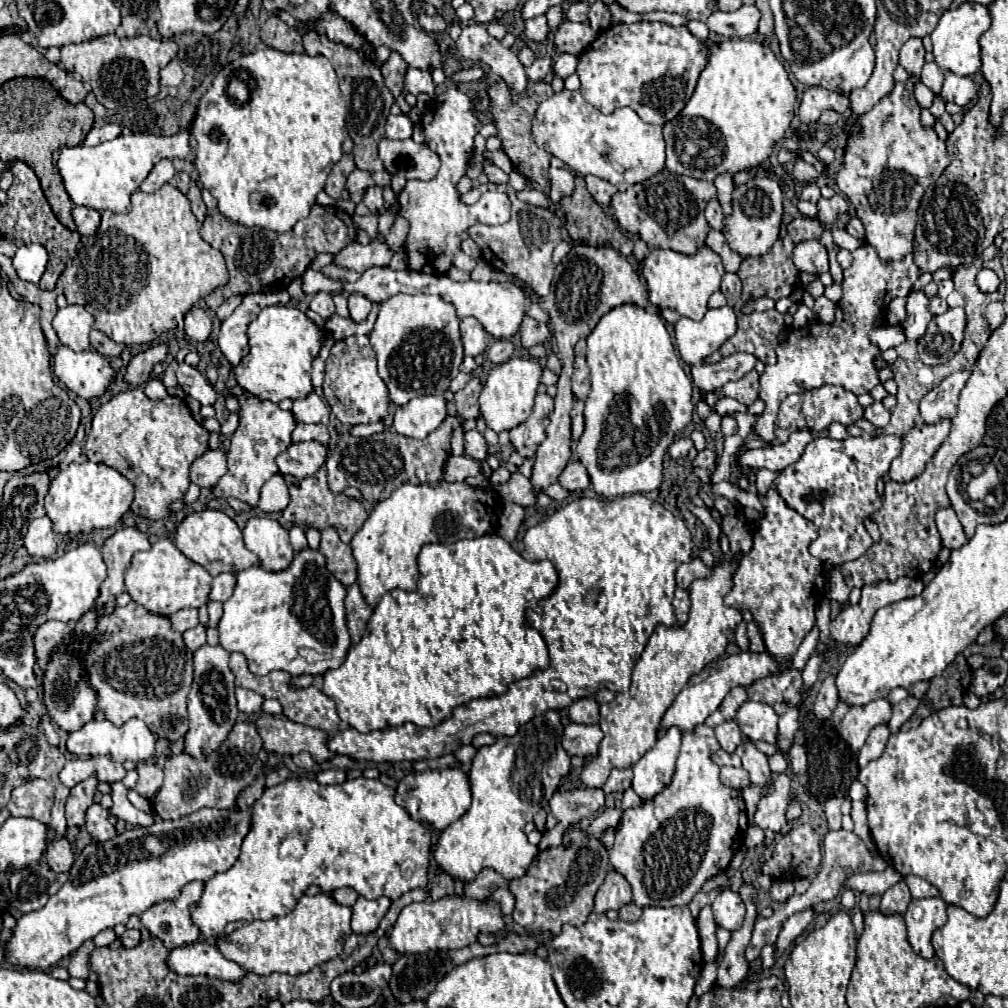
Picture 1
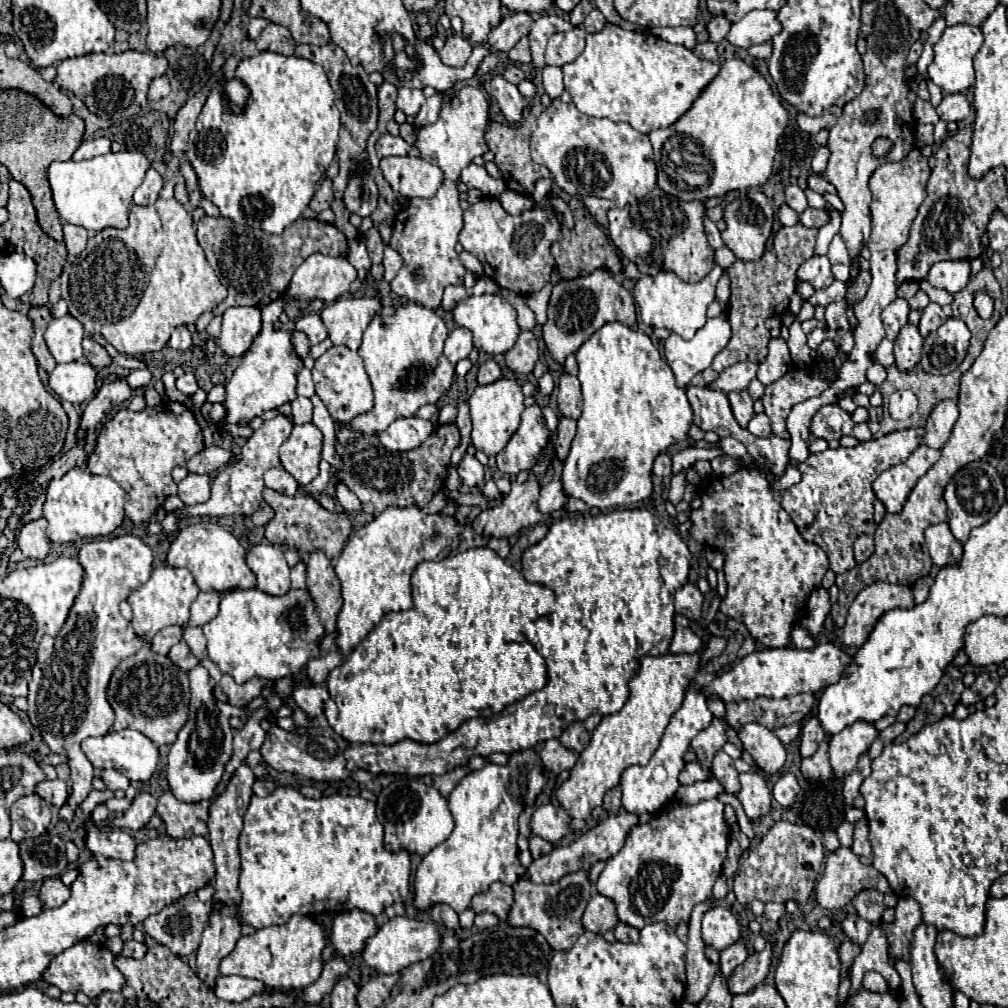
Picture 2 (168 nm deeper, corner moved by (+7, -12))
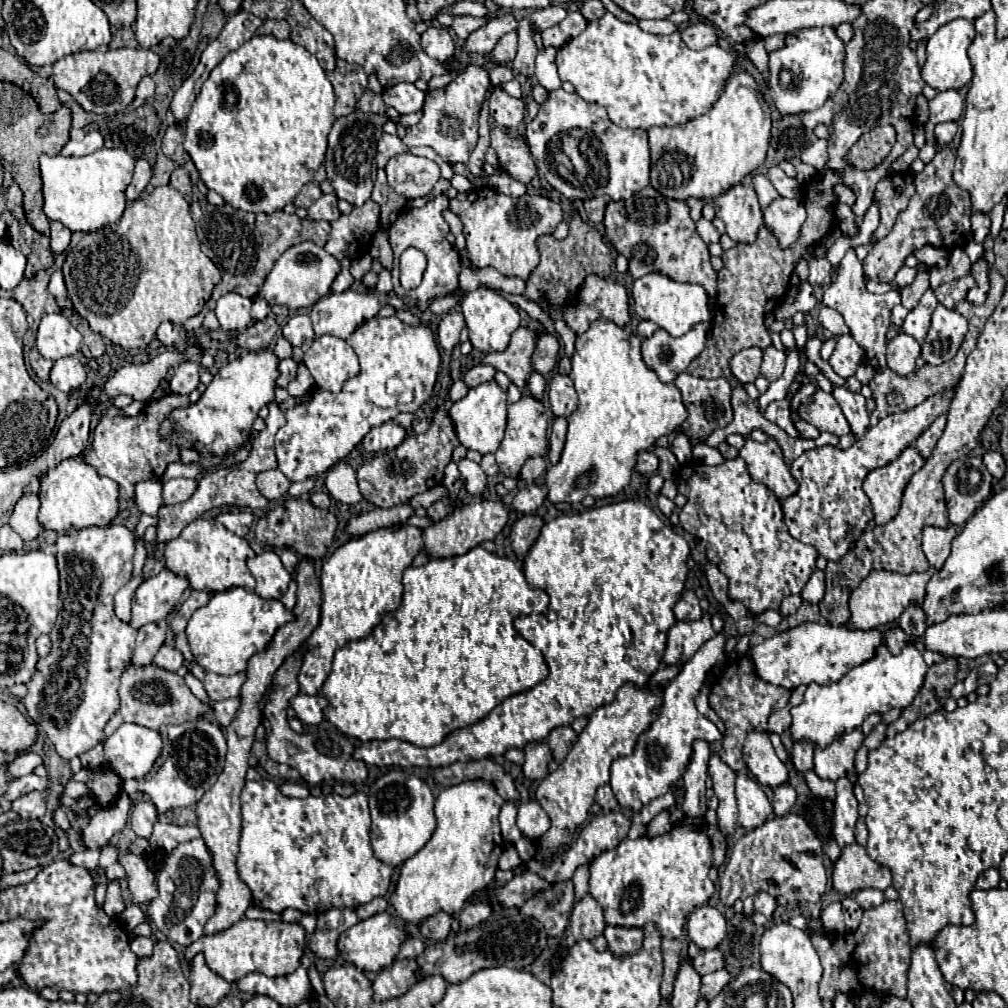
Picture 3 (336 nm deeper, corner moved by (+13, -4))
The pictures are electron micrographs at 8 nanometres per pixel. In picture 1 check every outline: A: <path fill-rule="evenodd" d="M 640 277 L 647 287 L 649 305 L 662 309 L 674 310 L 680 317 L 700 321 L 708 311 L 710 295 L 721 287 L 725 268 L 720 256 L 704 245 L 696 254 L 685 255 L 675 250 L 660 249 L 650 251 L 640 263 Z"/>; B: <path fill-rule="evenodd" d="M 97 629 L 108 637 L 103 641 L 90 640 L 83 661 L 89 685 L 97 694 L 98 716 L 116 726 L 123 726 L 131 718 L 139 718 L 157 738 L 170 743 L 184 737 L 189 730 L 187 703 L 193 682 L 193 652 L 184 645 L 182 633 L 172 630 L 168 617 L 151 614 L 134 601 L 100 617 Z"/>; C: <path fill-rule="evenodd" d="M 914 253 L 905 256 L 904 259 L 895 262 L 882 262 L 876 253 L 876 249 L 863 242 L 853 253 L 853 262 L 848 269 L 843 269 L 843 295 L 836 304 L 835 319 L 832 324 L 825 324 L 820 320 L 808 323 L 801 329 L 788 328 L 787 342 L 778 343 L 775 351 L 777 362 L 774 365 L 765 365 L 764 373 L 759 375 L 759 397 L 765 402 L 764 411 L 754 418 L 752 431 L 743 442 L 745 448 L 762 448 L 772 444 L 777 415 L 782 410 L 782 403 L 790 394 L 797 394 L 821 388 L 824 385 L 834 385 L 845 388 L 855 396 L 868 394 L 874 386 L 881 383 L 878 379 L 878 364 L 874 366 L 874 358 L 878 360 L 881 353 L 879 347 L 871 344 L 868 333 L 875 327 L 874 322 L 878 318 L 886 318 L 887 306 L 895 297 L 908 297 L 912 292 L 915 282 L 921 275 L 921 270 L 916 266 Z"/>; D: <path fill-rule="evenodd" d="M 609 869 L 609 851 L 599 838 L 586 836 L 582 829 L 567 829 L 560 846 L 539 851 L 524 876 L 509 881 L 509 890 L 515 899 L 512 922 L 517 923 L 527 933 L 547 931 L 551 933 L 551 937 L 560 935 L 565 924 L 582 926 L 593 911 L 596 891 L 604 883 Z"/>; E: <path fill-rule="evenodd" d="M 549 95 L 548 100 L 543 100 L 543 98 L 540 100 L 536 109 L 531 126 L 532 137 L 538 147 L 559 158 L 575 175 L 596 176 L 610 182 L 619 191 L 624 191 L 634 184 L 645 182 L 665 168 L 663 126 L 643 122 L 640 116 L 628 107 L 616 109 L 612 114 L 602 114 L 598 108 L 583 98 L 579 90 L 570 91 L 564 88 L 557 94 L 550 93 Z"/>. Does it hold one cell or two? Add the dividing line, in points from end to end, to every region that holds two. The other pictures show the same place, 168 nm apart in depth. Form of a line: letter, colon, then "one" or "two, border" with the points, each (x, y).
A: one
B: one
C: one
D: one
E: one

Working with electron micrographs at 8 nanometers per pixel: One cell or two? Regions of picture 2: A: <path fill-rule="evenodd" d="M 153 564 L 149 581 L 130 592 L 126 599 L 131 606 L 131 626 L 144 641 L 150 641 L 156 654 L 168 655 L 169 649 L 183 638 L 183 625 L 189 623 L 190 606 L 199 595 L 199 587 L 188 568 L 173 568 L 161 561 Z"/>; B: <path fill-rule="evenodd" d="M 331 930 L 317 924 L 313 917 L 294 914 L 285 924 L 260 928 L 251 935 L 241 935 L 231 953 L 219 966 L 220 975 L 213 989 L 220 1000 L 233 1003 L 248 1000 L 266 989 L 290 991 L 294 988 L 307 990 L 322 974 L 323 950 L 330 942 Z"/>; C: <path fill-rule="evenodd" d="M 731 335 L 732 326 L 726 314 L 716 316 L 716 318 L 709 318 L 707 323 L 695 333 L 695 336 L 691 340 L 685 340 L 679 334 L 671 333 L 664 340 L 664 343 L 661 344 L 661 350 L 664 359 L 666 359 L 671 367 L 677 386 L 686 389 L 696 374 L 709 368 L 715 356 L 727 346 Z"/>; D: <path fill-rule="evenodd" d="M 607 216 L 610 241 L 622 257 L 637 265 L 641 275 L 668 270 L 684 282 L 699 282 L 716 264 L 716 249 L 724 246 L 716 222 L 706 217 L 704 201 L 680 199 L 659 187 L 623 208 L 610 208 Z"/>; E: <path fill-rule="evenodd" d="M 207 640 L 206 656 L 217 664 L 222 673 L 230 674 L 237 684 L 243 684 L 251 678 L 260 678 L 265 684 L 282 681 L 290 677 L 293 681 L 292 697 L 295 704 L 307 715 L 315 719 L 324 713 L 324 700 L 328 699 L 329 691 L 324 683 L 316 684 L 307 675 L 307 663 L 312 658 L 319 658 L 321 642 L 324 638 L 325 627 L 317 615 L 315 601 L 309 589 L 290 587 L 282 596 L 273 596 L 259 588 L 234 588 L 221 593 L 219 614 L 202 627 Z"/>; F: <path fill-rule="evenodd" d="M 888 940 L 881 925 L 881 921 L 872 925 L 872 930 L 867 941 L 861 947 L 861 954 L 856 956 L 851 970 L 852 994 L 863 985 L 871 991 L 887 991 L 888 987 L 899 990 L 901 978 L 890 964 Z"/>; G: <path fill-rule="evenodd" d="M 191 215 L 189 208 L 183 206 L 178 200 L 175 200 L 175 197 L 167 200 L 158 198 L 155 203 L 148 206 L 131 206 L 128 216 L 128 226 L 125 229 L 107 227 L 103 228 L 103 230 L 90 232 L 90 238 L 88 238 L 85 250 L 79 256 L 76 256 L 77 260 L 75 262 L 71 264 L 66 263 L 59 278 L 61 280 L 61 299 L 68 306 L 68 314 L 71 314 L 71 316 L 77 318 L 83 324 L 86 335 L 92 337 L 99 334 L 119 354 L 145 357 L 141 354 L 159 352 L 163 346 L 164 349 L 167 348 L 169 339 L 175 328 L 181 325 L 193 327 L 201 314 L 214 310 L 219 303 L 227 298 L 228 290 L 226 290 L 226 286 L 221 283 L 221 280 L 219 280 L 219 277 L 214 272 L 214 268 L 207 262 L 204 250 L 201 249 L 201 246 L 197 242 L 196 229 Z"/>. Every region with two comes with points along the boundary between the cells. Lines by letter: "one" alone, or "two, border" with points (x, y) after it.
A: two, border (182, 627), (175, 624), (167, 625), (150, 641)
B: two, border (220, 975), (235, 974), (250, 977), (260, 981), (266, 988)
C: one
D: two, border (706, 217), (703, 220), (704, 234), (707, 242), (715, 249)
E: one
F: two, border (862, 984), (862, 976), (868, 970), (874, 970), (878, 971), (889, 985)
G: one

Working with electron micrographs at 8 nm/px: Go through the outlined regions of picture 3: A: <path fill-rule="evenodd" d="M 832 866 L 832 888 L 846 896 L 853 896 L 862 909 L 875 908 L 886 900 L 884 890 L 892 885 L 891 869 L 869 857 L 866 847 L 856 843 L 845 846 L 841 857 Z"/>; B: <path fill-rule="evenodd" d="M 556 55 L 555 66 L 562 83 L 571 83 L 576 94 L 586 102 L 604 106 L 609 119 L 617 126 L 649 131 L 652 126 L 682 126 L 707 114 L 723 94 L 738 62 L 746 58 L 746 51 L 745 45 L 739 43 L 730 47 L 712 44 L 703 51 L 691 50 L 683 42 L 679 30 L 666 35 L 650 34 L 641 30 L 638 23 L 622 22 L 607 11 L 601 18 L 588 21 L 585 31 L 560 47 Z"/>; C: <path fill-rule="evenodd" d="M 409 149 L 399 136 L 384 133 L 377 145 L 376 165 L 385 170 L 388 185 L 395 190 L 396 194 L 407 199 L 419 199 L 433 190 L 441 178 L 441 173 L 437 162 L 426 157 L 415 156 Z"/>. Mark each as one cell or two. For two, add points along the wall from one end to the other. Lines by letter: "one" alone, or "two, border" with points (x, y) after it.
A: two, border (883, 891), (875, 887), (865, 887), (858, 889), (852, 895)
B: one
C: two, border (408, 151), (395, 155), (385, 165), (384, 169)

